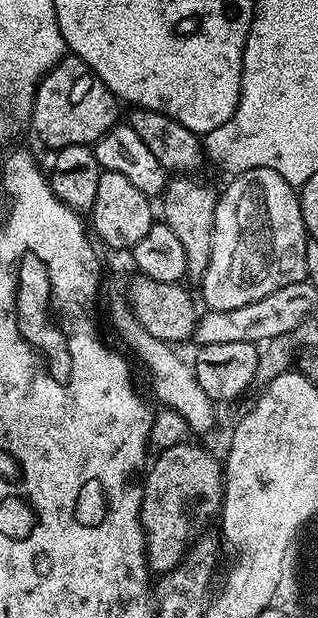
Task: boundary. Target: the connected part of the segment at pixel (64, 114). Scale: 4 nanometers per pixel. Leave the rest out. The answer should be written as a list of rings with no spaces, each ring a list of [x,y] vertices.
[[[65,56],[61,58],[57,66],[52,67],[40,80],[36,87],[36,98],[32,102],[32,116],[30,127],[51,148],[62,146],[86,146],[94,144],[106,131],[117,125],[116,106],[118,99],[116,95],[106,88],[106,84],[95,74],[91,68],[80,58]]]

